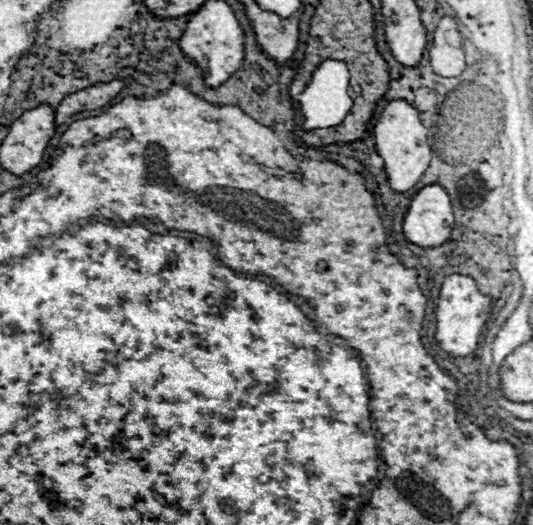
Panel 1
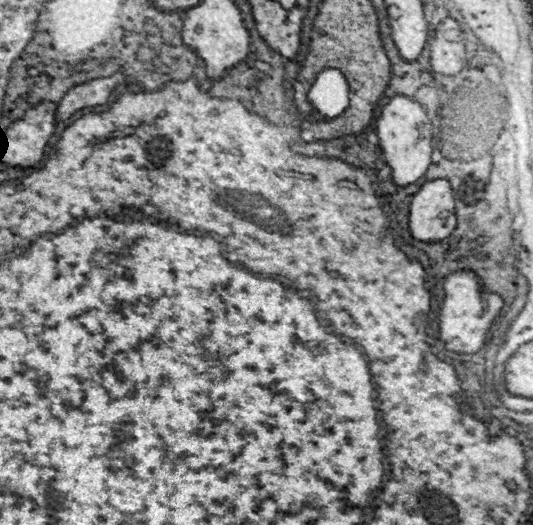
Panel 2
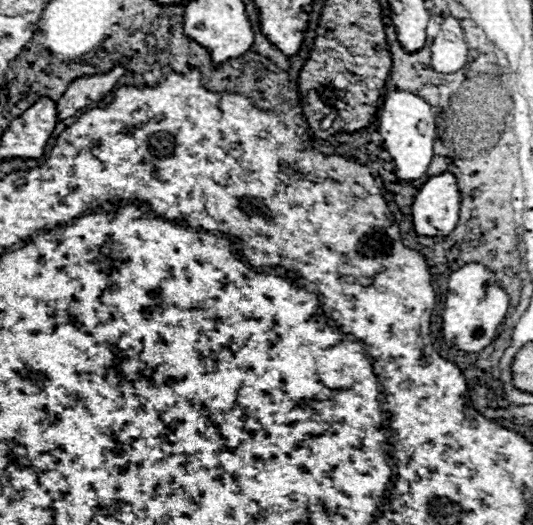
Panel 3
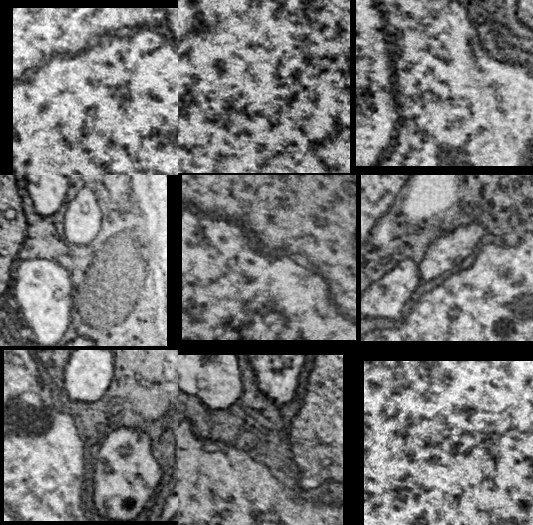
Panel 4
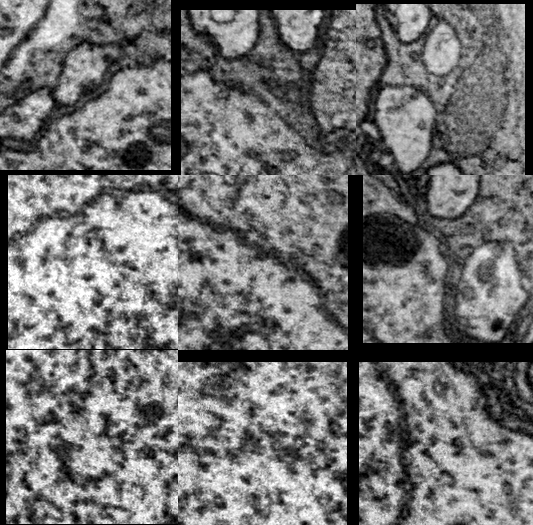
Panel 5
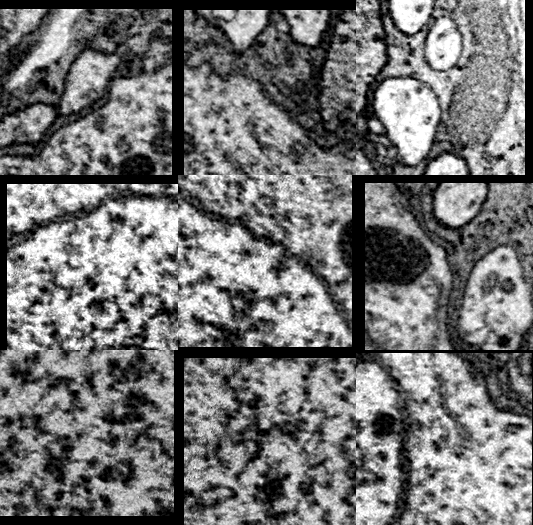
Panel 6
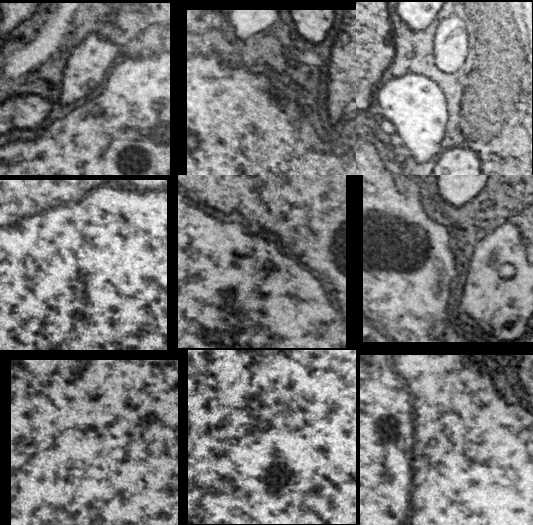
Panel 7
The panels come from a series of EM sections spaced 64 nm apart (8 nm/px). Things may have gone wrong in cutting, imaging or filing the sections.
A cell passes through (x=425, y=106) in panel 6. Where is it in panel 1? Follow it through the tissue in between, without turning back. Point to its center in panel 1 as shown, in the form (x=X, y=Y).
(x=402, y=141)

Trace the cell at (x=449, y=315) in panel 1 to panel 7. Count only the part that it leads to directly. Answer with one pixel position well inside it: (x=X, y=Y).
(x=503, y=307)

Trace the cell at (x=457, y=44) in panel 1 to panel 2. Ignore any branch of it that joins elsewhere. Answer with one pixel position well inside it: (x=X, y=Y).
(x=448, y=50)

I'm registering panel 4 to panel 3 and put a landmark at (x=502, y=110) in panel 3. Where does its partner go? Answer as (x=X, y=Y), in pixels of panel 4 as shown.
(x=135, y=281)

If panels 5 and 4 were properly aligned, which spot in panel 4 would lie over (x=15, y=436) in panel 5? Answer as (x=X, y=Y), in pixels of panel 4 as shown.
(x=181, y=84)

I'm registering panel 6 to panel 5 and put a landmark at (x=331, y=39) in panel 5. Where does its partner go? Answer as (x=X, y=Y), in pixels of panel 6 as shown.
(x=334, y=40)

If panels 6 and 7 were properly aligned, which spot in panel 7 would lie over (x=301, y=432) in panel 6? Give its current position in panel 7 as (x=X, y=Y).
(x=305, y=423)

